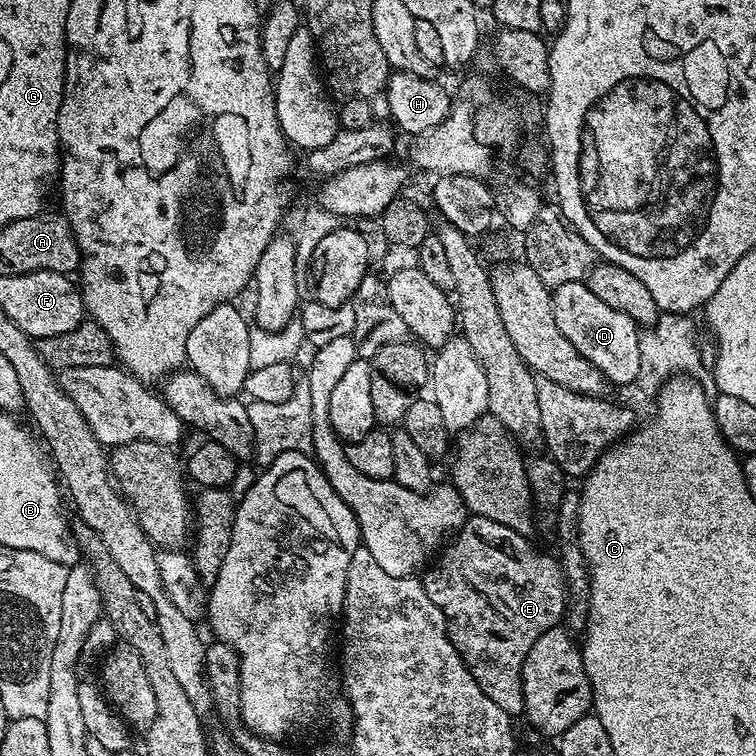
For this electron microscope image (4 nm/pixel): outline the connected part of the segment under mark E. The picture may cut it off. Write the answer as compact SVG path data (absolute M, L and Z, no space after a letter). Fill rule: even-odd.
M469 515L447 547L427 565L422 576L430 602L442 610L444 622L448 625L448 636L478 686L482 686L482 694L513 718L519 717L524 710L522 662L526 660L526 654L530 654L530 646L534 646L546 630L557 627L563 621L568 602L568 588L564 584L559 559L539 552L528 539L525 533L502 526L502 522Z

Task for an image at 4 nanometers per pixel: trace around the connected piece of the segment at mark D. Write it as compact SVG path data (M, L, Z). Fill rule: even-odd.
M562 282L551 289L554 322L558 322L558 330L566 334L570 346L586 358L604 376L609 385L635 385L639 368L639 340L641 329L622 310L614 310L614 306L606 306L594 290L590 290L583 282Z

